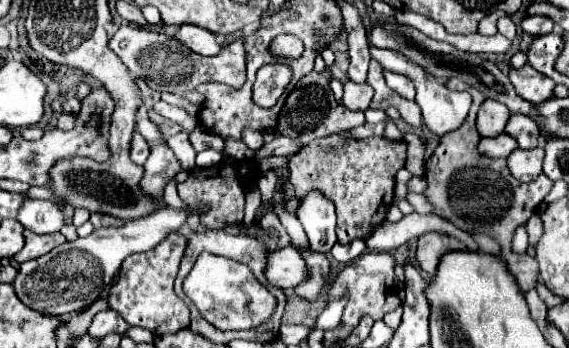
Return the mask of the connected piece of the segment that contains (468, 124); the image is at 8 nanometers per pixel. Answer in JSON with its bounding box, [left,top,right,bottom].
[425,77,553,293]

